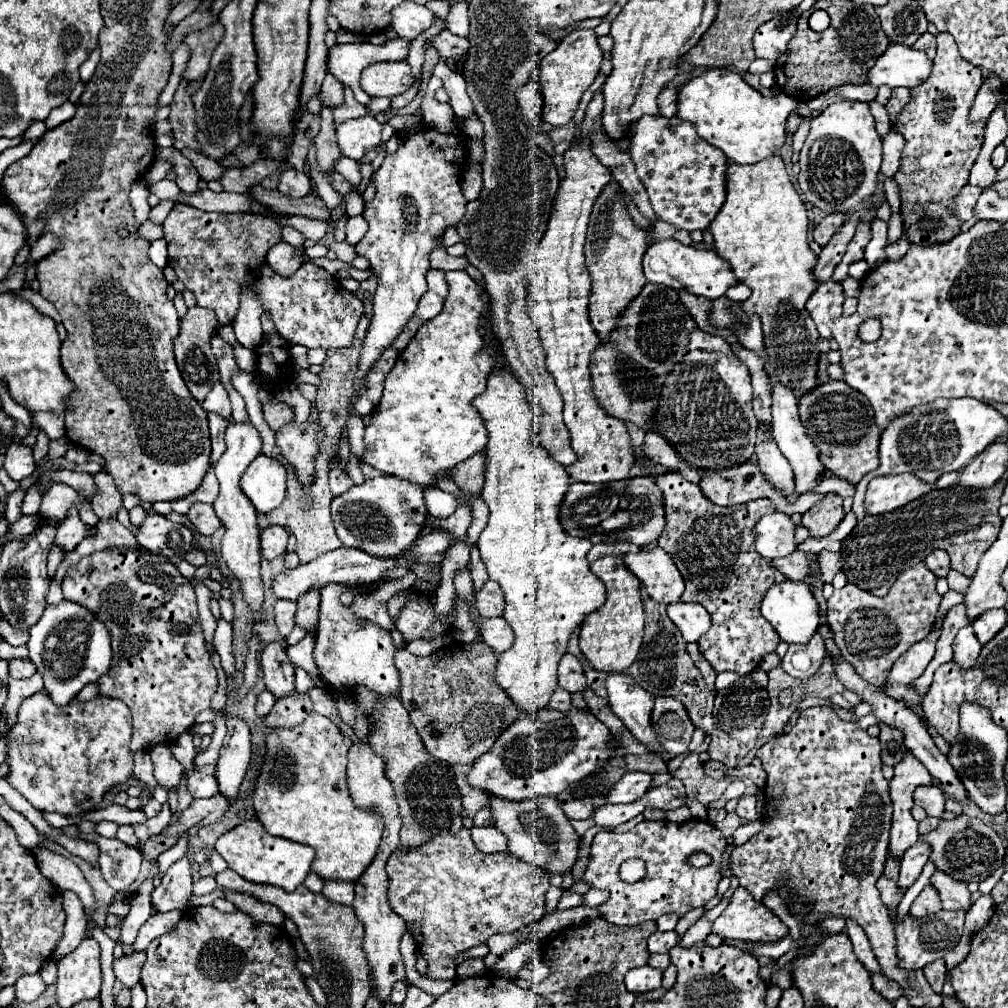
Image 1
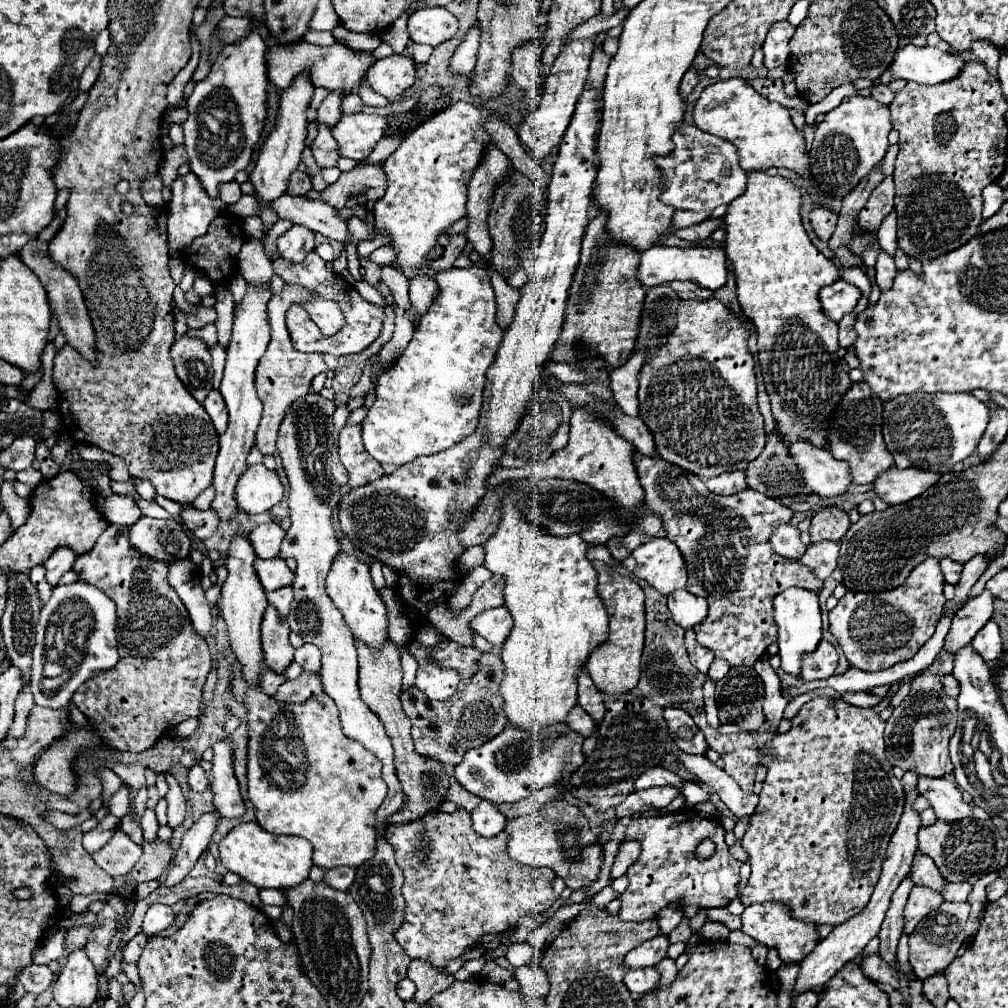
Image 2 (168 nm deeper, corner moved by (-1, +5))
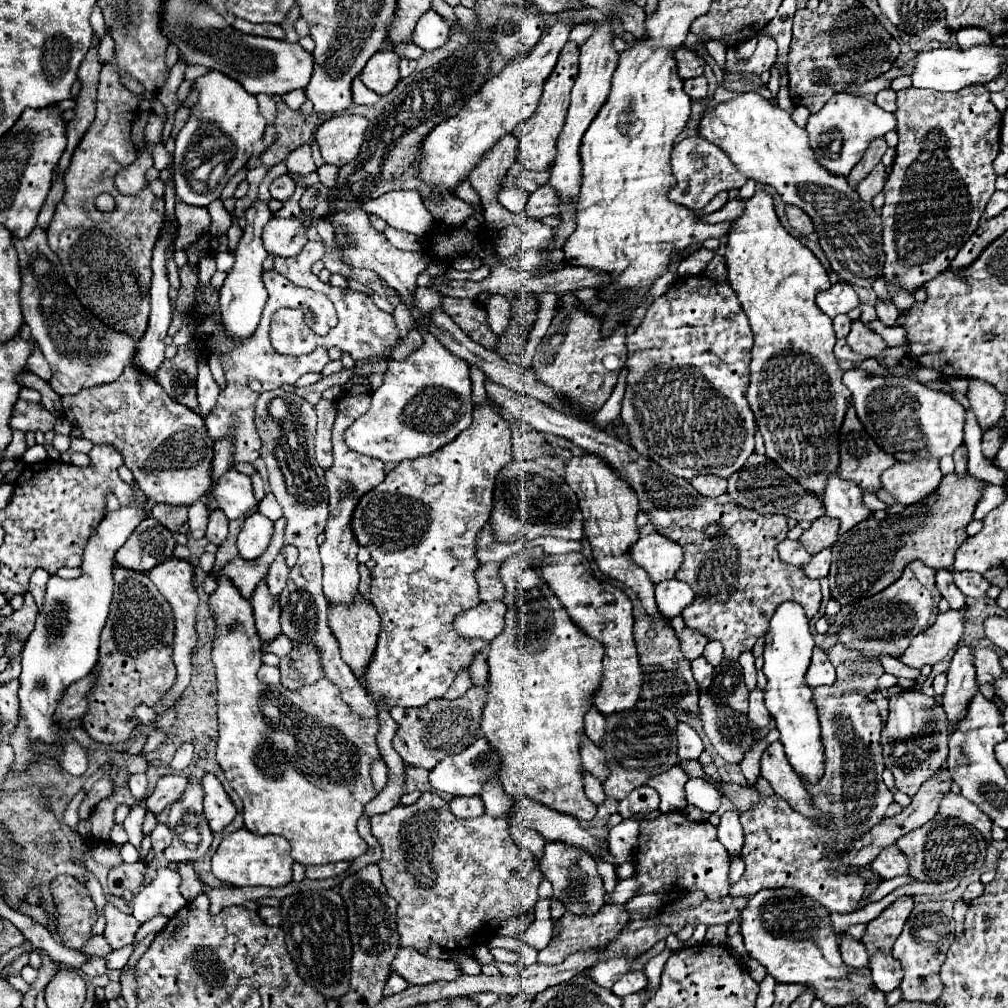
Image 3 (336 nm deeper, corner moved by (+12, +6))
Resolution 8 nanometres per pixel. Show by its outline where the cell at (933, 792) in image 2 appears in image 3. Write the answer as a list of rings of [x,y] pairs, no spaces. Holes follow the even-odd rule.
[[[951,792],[943,794],[939,800],[939,814],[973,824],[977,826],[977,830],[981,830],[981,834],[985,834],[987,840],[991,840],[991,820],[977,806],[973,806],[973,802],[965,800],[961,794],[951,794]]]

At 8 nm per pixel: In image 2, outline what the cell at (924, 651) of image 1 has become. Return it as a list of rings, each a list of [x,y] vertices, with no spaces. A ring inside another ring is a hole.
[[[976,555],[974,559],[970,559],[970,561],[964,565],[962,579],[960,579],[960,583],[956,585],[956,597],[954,597],[954,601],[948,601],[948,603],[946,603],[944,613],[948,613],[950,609],[954,609],[956,603],[960,603],[960,601],[964,601],[964,599],[968,597],[972,585],[980,579],[980,575],[988,569],[988,565],[990,565],[990,559],[984,557],[984,555]]]

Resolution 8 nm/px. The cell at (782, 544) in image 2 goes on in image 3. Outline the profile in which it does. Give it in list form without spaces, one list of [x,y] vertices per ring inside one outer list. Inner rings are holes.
[[[781,540],[777,544],[777,552],[779,552],[779,558],[787,564],[795,564],[795,566],[803,566],[805,562],[809,562],[809,552],[803,550],[803,546],[799,542],[793,542],[793,540]]]

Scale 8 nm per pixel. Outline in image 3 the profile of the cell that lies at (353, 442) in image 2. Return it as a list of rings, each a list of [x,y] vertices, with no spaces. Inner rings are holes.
[[[341,394],[337,398],[337,420],[333,426],[333,466],[331,470],[325,472],[325,480],[327,480],[327,490],[329,490],[329,520],[325,526],[325,542],[319,548],[321,554],[321,562],[323,562],[323,592],[327,596],[327,600],[331,604],[345,604],[351,606],[357,598],[359,598],[359,572],[357,572],[357,540],[353,538],[351,532],[351,514],[355,504],[359,502],[359,498],[371,490],[373,486],[377,486],[383,478],[383,462],[375,460],[375,458],[365,458],[361,454],[353,454],[353,450],[349,450],[345,446],[343,440],[343,432],[347,430],[347,426],[351,426],[361,414],[367,412],[369,408],[369,394],[365,396],[345,396]]]

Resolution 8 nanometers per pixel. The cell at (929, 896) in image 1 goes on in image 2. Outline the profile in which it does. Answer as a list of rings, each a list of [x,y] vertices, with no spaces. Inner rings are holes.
[[[914,887],[910,891],[910,897],[908,897],[908,903],[904,907],[904,933],[910,935],[916,927],[916,923],[928,915],[930,911],[938,909],[940,903],[942,903],[942,895],[938,891],[930,891],[926,887]]]

